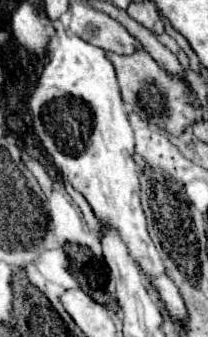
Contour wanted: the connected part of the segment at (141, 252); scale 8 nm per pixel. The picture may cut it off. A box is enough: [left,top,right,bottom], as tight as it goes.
[29,20,183,318]

